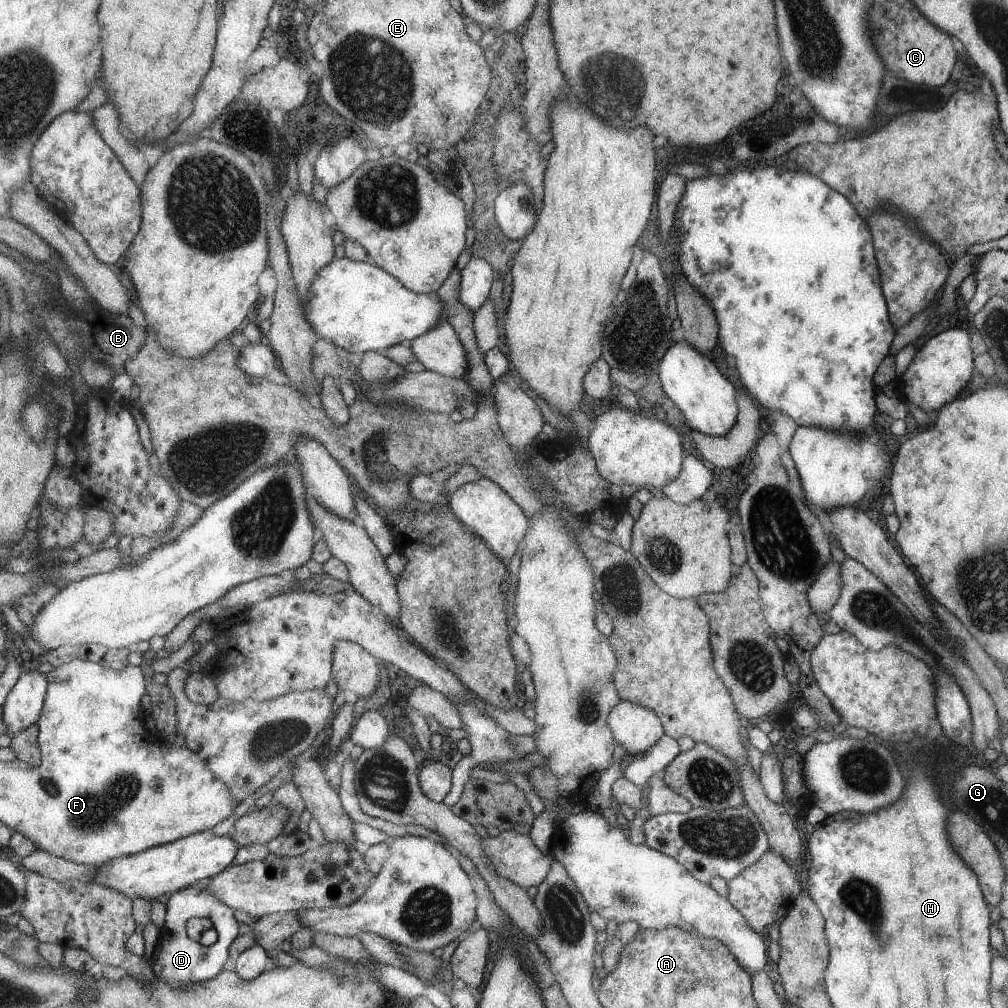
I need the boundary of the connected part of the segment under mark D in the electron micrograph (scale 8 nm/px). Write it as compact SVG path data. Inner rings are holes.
M201 884L191 885L169 897L165 926L161 931L161 948L154 966L154 973L171 986L185 988L191 983L208 981L221 970L223 962L230 956L230 945L237 937L239 924L233 918L233 909L216 901L211 889ZM194 917L207 917L216 930L216 940L209 946L199 944L187 936L187 922Z

